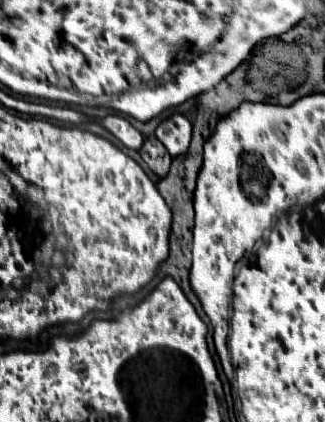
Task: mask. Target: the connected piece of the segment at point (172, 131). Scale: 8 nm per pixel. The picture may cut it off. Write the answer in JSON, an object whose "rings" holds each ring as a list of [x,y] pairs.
{"rings":[[[170,115],[156,129],[156,137],[164,143],[172,157],[186,153],[192,137],[192,123],[184,115]]]}

